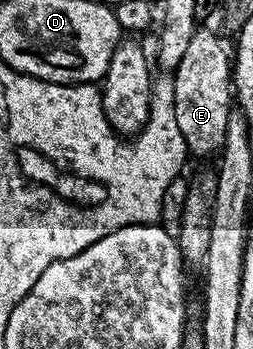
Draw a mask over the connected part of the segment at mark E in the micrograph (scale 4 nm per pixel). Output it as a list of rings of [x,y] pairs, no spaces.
[[[198,27],[191,35],[191,43],[187,47],[187,51],[183,54],[183,59],[179,59],[176,69],[172,70],[171,76],[173,78],[173,90],[175,91],[175,119],[179,123],[179,131],[183,131],[183,139],[187,143],[189,153],[197,157],[209,157],[220,154],[221,147],[224,143],[224,137],[227,135],[227,121],[228,116],[231,115],[235,109],[235,90],[233,87],[233,61],[231,60],[231,53],[225,50],[225,45],[212,33],[211,30],[205,29],[209,27]]]

